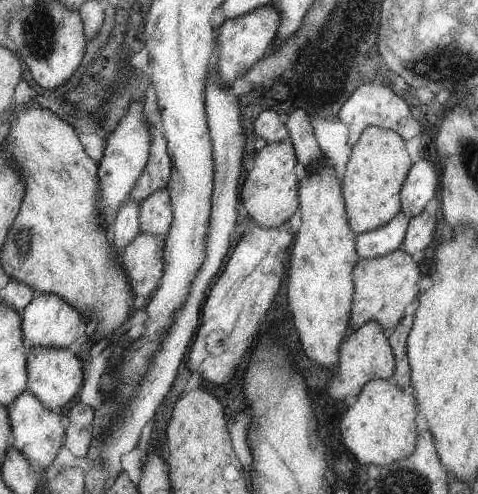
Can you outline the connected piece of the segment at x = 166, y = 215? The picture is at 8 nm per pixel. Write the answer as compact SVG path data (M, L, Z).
M167 188L158 190L139 206L140 230L152 236L166 236L174 222L174 209L170 208L171 193Z

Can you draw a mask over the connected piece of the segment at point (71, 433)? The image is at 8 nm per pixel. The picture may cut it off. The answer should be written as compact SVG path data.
M76 402L68 410L66 418L69 419L69 425L65 447L78 458L84 458L90 452L90 444L95 439L94 417L92 408L82 402Z

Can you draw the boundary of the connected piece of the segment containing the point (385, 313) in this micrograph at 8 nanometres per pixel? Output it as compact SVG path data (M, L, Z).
M401 248L378 258L360 260L356 263L354 273L356 294L351 314L354 331L371 320L392 331L402 322L406 306L421 293L418 288L420 266L410 254L402 252Z

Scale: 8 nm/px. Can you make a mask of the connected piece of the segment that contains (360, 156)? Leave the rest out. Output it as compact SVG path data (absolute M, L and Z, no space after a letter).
M371 126L359 136L346 164L346 176L342 178L346 218L354 232L362 234L376 230L399 214L402 208L400 192L411 168L412 158L399 133Z

